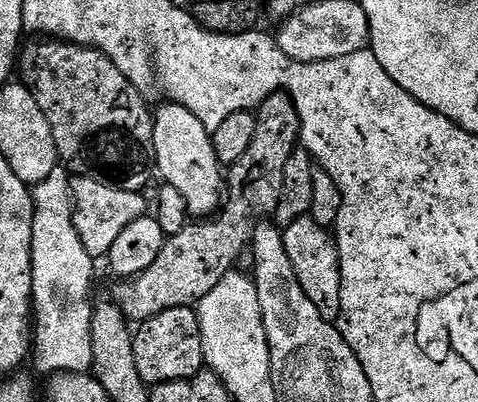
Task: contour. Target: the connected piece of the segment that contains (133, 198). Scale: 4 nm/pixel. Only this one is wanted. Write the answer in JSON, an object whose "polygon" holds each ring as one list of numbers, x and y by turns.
{"polygon":[[74,176,70,179,70,197,73,201,73,221,80,241,95,260,105,259,112,244,128,224,140,220,147,213,145,193,105,186,91,178]]}

